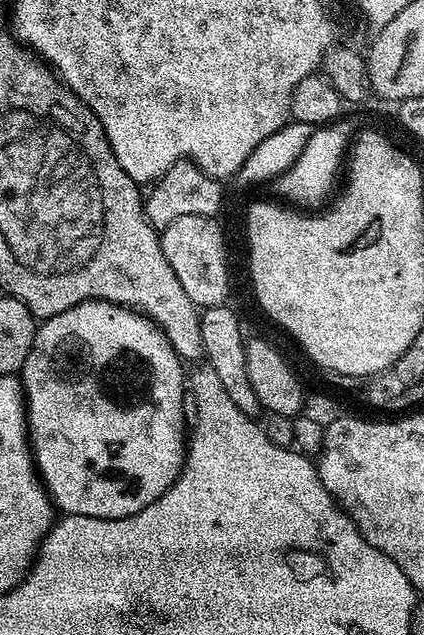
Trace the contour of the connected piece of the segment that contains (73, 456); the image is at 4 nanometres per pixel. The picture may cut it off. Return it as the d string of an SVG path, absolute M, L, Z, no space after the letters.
M90 299L84 303L65 309L65 313L57 313L57 317L42 320L35 328L33 349L29 349L29 357L25 357L25 365L21 372L21 382L27 409L27 429L31 454L35 460L37 474L47 489L47 494L56 508L60 507L63 515L84 515L98 519L120 519L141 513L157 497L161 497L175 484L183 468L185 458L185 424L182 417L182 393L185 390L184 364L172 350L167 338L153 320L146 315L132 311L129 307L116 307L100 299Z

